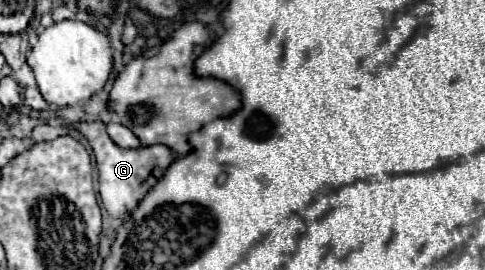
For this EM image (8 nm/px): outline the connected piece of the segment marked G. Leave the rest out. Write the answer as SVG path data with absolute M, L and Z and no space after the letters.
M100 121L80 123L80 125L76 125L76 129L90 141L90 145L94 149L98 175L100 175L100 195L102 195L102 203L104 203L106 211L118 219L128 219L128 215L136 209L138 201L150 191L150 187L154 187L158 177L162 177L166 167L174 161L172 151L164 145L122 149L110 141L106 127Z

